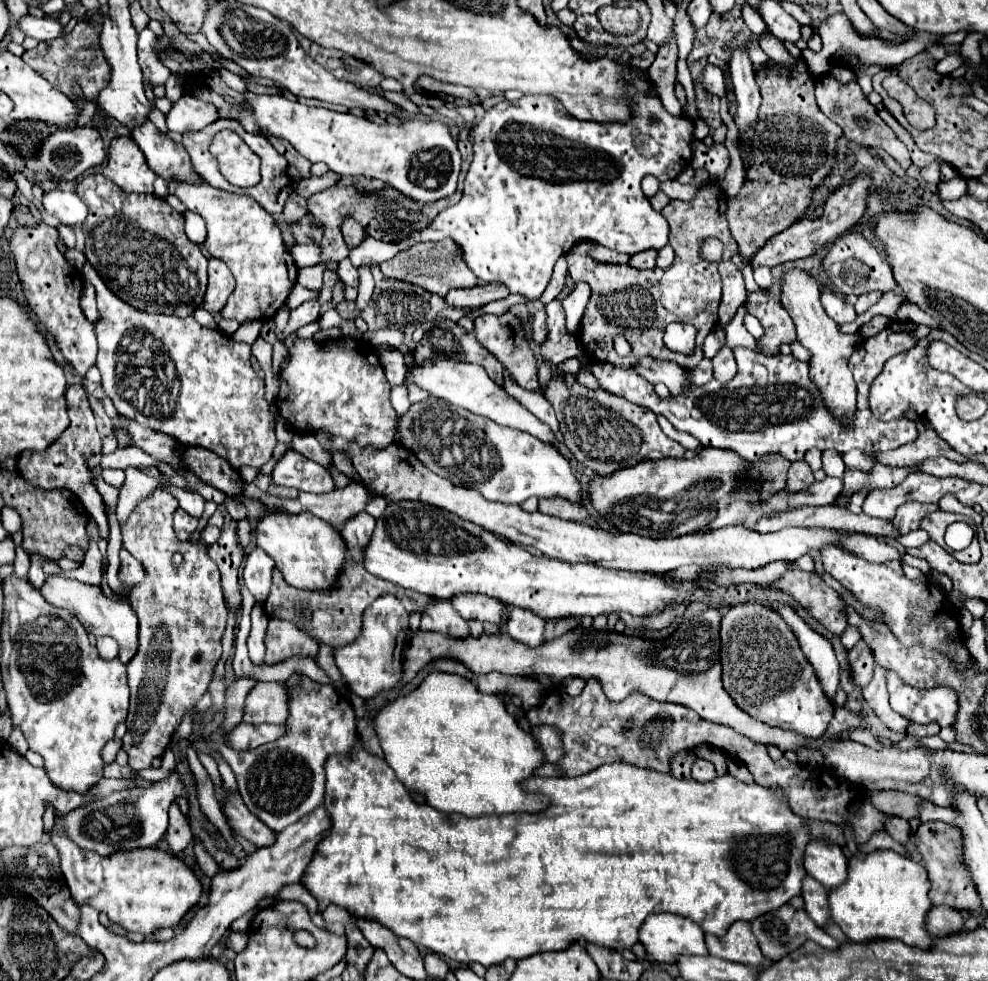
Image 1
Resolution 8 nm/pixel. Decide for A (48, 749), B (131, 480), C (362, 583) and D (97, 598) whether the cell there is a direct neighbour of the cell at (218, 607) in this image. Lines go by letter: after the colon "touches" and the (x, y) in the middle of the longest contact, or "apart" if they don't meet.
A: touches (129, 692)
B: touches (138, 502)
C: apart
D: touches (138, 630)

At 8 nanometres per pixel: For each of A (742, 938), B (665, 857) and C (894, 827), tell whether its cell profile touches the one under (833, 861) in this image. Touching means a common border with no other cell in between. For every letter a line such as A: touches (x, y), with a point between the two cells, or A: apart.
A: apart
B: touches (803, 858)
C: apart

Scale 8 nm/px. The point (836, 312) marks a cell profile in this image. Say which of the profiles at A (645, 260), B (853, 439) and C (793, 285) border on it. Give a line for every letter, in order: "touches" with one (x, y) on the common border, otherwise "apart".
A: apart
B: apart
C: touches (824, 307)

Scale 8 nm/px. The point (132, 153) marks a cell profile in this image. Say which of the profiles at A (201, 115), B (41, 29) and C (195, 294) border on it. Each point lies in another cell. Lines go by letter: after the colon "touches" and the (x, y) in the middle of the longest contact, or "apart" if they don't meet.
A: apart
B: apart
C: touches (122, 189)

